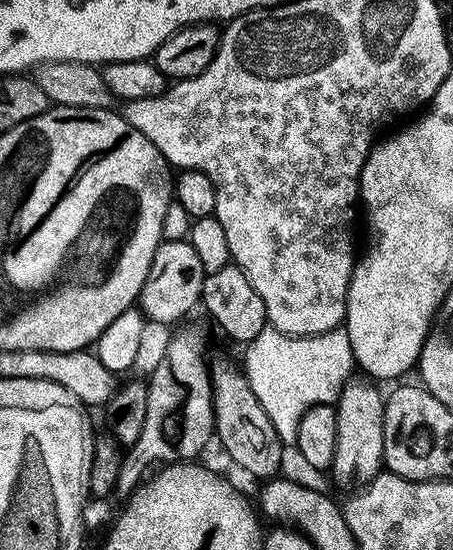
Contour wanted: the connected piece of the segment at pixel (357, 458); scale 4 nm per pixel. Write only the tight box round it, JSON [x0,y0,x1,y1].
[330,382,385,489]

